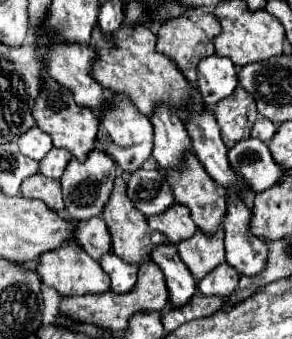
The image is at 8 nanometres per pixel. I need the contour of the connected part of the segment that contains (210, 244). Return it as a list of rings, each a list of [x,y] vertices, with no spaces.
[[[200,229],[194,237],[178,243],[180,259],[186,263],[190,273],[200,281],[206,273],[210,273],[224,259],[224,233],[222,229],[216,235],[206,235]]]

